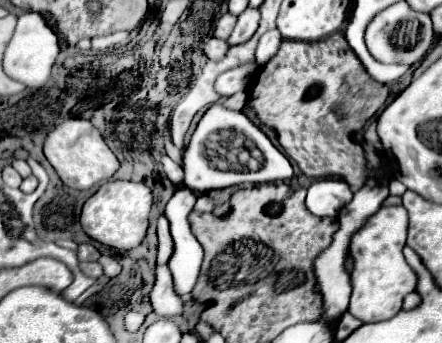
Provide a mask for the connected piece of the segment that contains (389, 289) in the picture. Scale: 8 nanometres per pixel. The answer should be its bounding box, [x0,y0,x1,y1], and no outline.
[348,205,416,323]

